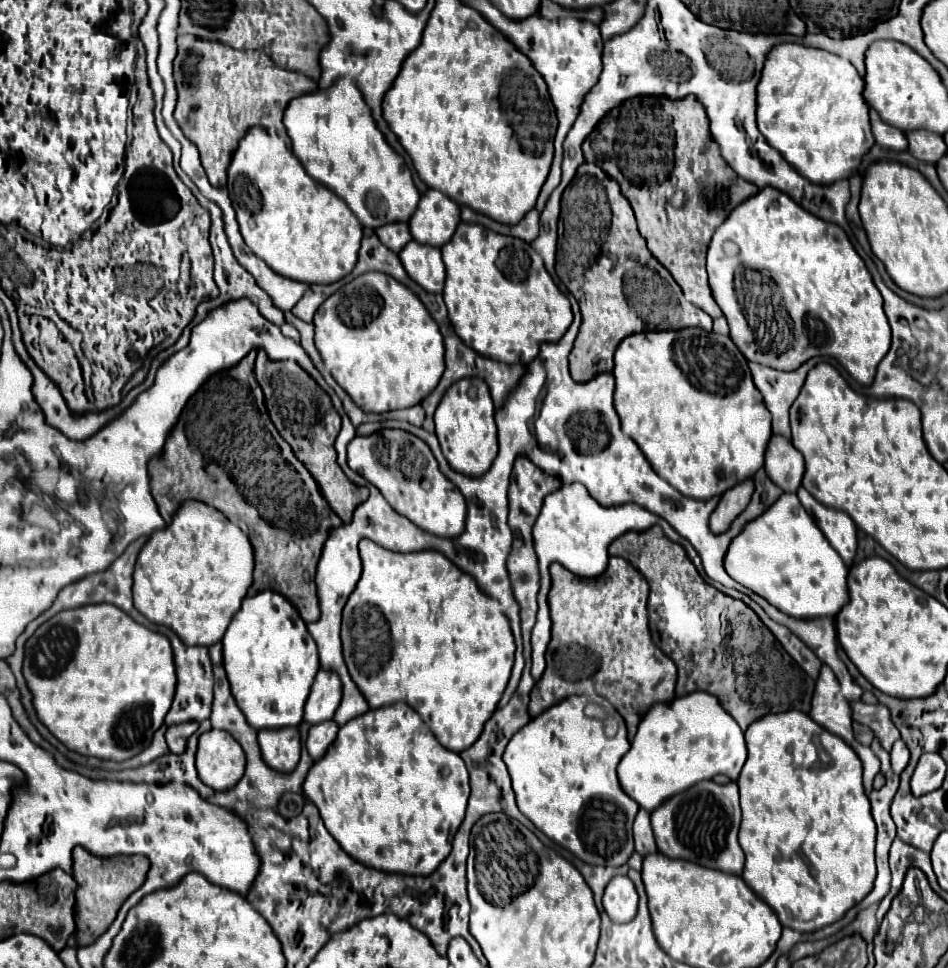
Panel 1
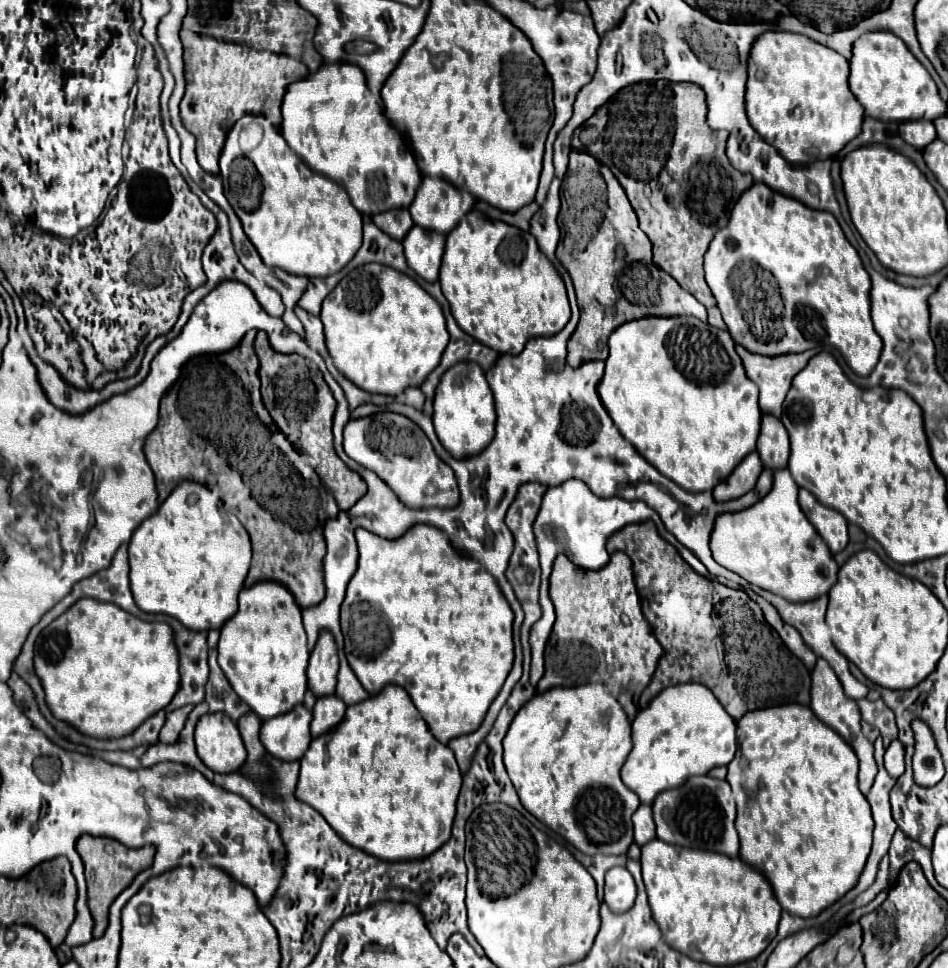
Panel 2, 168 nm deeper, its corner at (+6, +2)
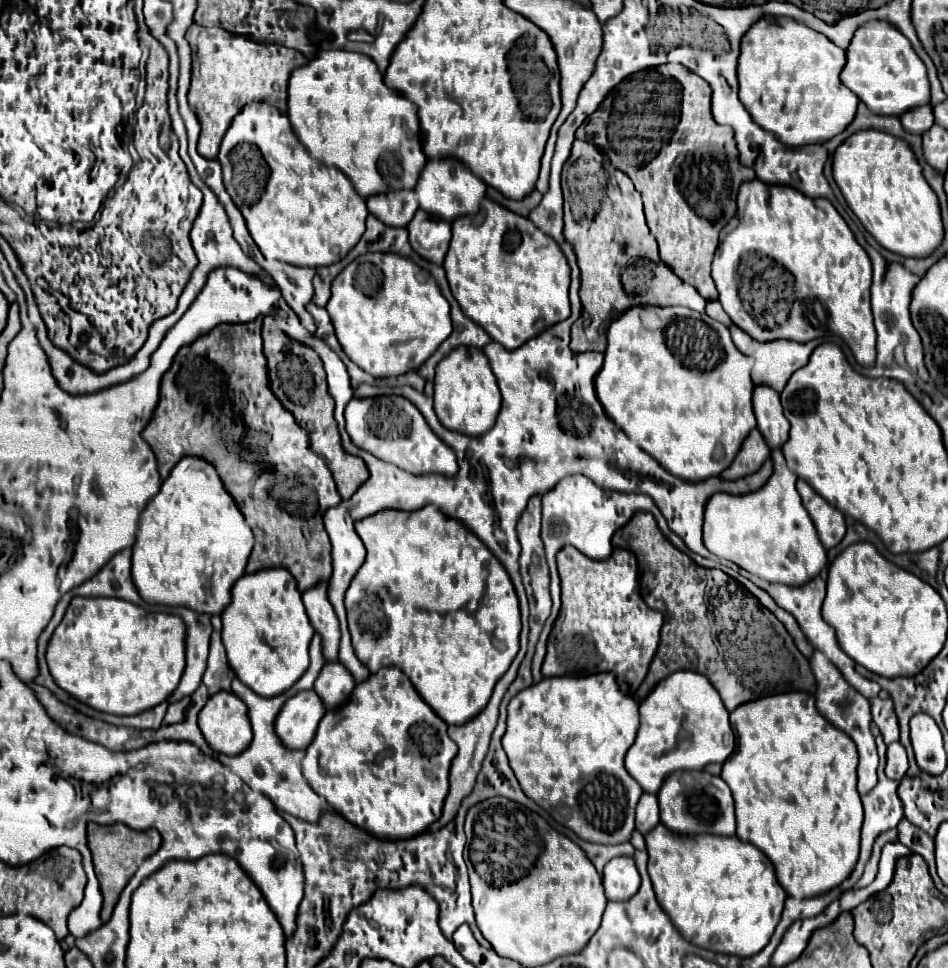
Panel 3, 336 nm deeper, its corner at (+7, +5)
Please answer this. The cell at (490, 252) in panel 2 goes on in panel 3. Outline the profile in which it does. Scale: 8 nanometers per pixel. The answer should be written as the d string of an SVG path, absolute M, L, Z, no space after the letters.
M490 198L482 200L478 212L460 216L452 222L452 240L444 260L444 268L452 294L460 302L464 314L482 324L490 338L500 342L508 350L522 346L548 326L570 316L570 266L562 248L548 234L536 228L530 218L510 212Z

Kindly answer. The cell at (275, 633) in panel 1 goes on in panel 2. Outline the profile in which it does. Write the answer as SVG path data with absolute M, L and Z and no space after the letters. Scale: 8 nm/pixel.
M261 581L251 587L245 587L239 593L239 611L221 627L217 651L219 667L223 669L227 681L231 681L235 693L239 693L239 697L261 721L289 713L295 705L303 703L303 695L307 691L305 671L309 663L307 635L301 623L301 609L295 605L295 599L287 589L283 589L283 585L275 581Z

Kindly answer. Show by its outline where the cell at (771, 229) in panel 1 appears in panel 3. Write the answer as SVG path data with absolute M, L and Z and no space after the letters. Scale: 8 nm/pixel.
M758 178L744 182L738 190L736 216L720 234L718 254L712 262L712 278L720 292L718 300L724 312L754 340L808 342L826 334L836 334L850 346L858 364L874 366L876 330L870 312L872 264L830 200L808 198L790 186L774 186Z

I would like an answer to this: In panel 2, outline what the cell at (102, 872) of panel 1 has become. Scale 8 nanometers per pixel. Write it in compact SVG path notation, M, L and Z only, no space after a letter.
M83 835L77 845L75 845L83 865L85 865L85 879L87 879L87 907L91 911L91 917L95 921L93 927L93 937L101 937L107 929L107 915L109 915L109 907L111 903L117 899L117 895L127 889L131 885L131 881L135 879L135 875L139 871L145 871L147 867L151 867L153 863L153 855L155 849L151 845L139 847L139 849L129 849L113 839L105 839L105 837L91 837L91 835Z

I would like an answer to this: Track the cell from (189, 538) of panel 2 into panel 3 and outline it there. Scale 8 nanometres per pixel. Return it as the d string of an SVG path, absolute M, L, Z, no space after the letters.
M184 456L164 480L160 492L142 512L136 544L132 548L132 580L142 600L148 604L186 606L206 614L220 614L230 602L234 582L244 574L244 566L252 552L252 542L252 530L238 510L234 498L226 492L214 466L202 458Z

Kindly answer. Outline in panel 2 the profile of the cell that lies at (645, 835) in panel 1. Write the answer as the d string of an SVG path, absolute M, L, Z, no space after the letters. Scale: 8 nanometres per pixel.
M639 805L639 809L633 813L633 827L635 827L635 843L639 847L655 839L655 823L649 805Z

